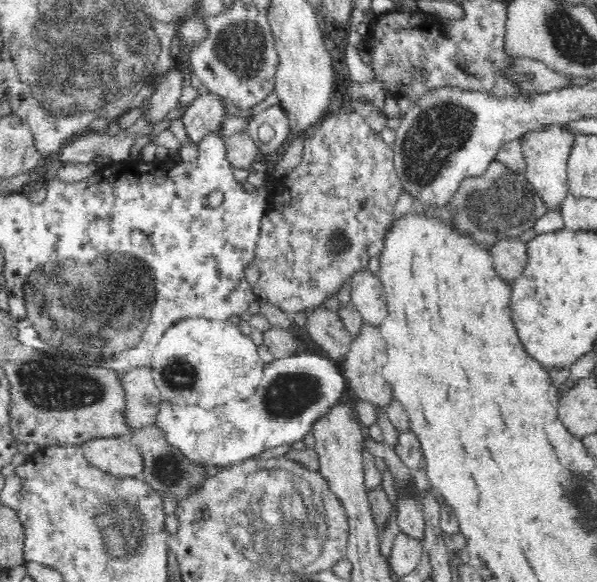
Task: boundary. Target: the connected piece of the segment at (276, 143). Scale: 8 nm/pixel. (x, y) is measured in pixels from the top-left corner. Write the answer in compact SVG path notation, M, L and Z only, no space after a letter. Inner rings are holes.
M274 105L269 108L263 108L261 113L254 116L246 125L243 132L253 141L253 144L260 150L261 155L271 154L284 147L285 140L287 140L288 124L286 123L286 116L283 109L279 105ZM261 124L269 124L275 134L273 138L267 143L263 143L259 139L259 126Z

